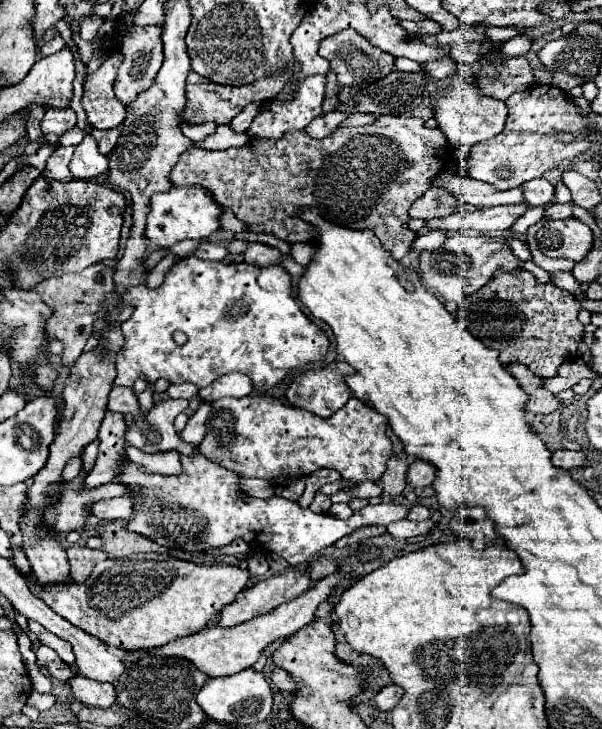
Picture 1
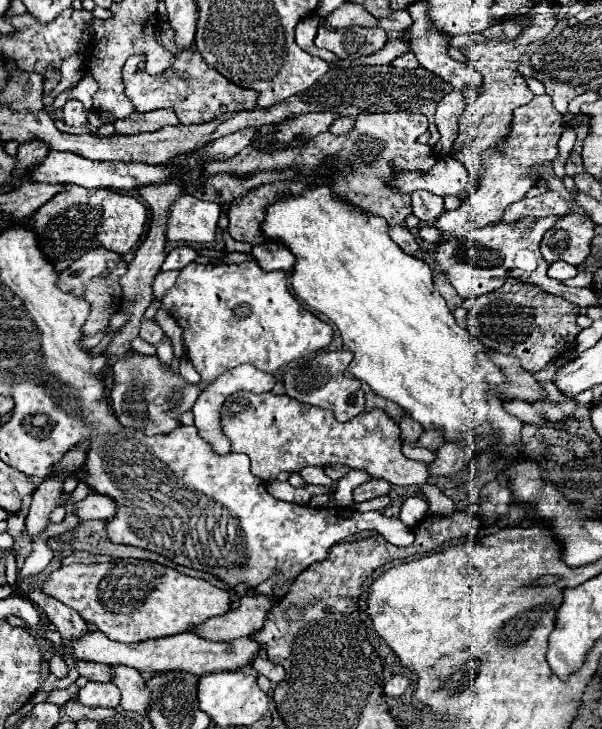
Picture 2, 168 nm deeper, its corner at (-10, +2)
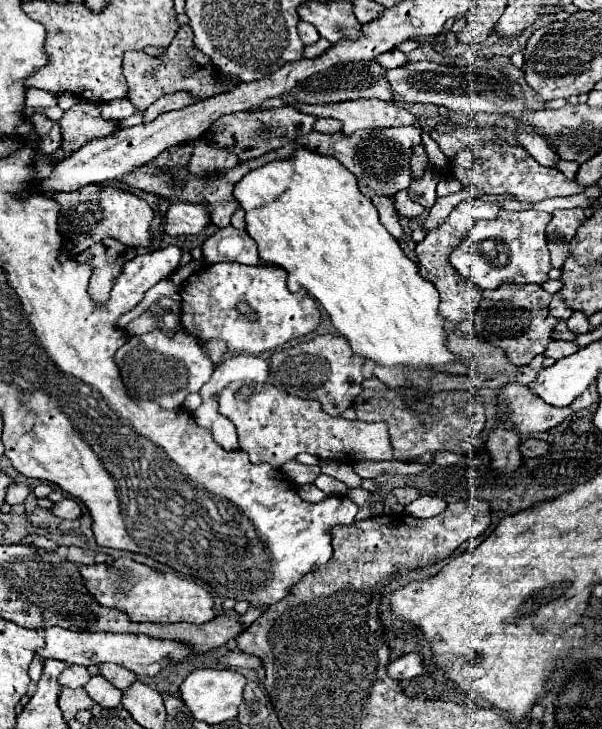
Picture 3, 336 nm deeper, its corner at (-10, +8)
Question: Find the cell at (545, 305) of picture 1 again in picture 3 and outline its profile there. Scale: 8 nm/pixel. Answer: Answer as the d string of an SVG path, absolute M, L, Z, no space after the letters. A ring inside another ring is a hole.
M504 282L496 290L486 290L482 292L480 306L472 318L474 334L502 348L512 364L526 366L552 342L552 330L558 324L558 318L554 318L548 310L550 300L552 294L546 292L540 284Z

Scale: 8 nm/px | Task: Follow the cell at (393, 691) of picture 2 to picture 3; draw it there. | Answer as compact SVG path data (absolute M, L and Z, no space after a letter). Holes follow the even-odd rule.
M406 654L388 664L388 676L398 682L420 676L420 674L424 674L424 664L418 654Z

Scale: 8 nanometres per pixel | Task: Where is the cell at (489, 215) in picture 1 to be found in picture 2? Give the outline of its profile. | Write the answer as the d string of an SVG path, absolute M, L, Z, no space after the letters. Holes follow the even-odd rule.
M544 192L534 198L524 198L504 212L504 222L514 222L524 216L564 216L572 208L572 202L562 200L556 192Z

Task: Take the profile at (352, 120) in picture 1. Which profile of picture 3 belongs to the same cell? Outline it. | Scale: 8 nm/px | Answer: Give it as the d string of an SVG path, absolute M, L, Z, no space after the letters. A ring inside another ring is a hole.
M318 118L316 124L314 124L314 130L324 132L324 134L334 134L334 132L342 130L342 124L334 118Z

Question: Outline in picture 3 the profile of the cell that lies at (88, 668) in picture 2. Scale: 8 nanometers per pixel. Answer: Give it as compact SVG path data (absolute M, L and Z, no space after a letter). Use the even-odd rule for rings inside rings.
M98 664L100 668L100 676L104 676L108 682L112 682L116 688L120 690L126 690L128 684L132 684L132 680L136 680L136 676L126 670L124 666L118 666L118 664Z

